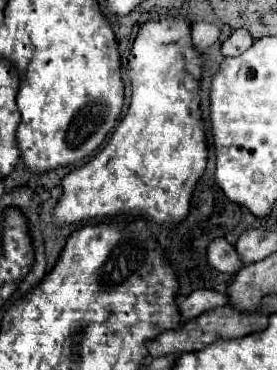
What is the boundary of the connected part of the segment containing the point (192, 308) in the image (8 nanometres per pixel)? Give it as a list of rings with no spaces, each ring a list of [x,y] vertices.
[[[194,290],[178,304],[178,310],[182,314],[182,320],[188,322],[188,320],[194,320],[196,316],[200,316],[202,312],[214,310],[224,304],[228,304],[226,294],[220,294],[216,290]]]

